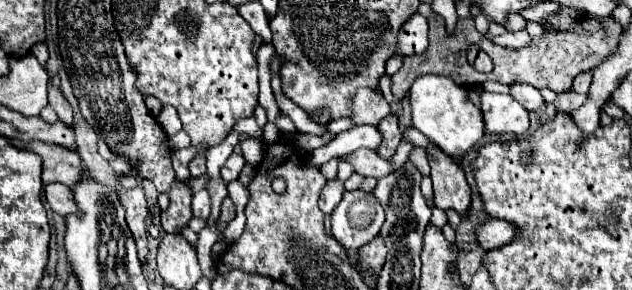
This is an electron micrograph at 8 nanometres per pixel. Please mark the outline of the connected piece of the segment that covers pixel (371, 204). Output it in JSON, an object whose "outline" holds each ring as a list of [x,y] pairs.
{"outline":[[[348,191],[332,213],[332,237],[344,249],[360,249],[370,243],[384,223],[384,211],[370,193]]]}

